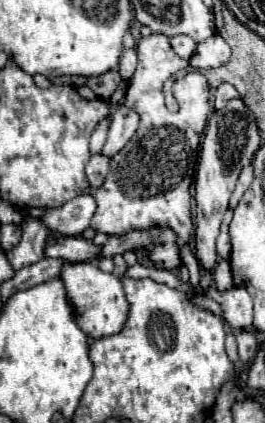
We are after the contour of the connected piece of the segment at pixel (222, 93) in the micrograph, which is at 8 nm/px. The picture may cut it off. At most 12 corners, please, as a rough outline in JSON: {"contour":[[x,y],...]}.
{"contour":[[222,83],[214,95],[214,107],[238,97],[232,83]]}

